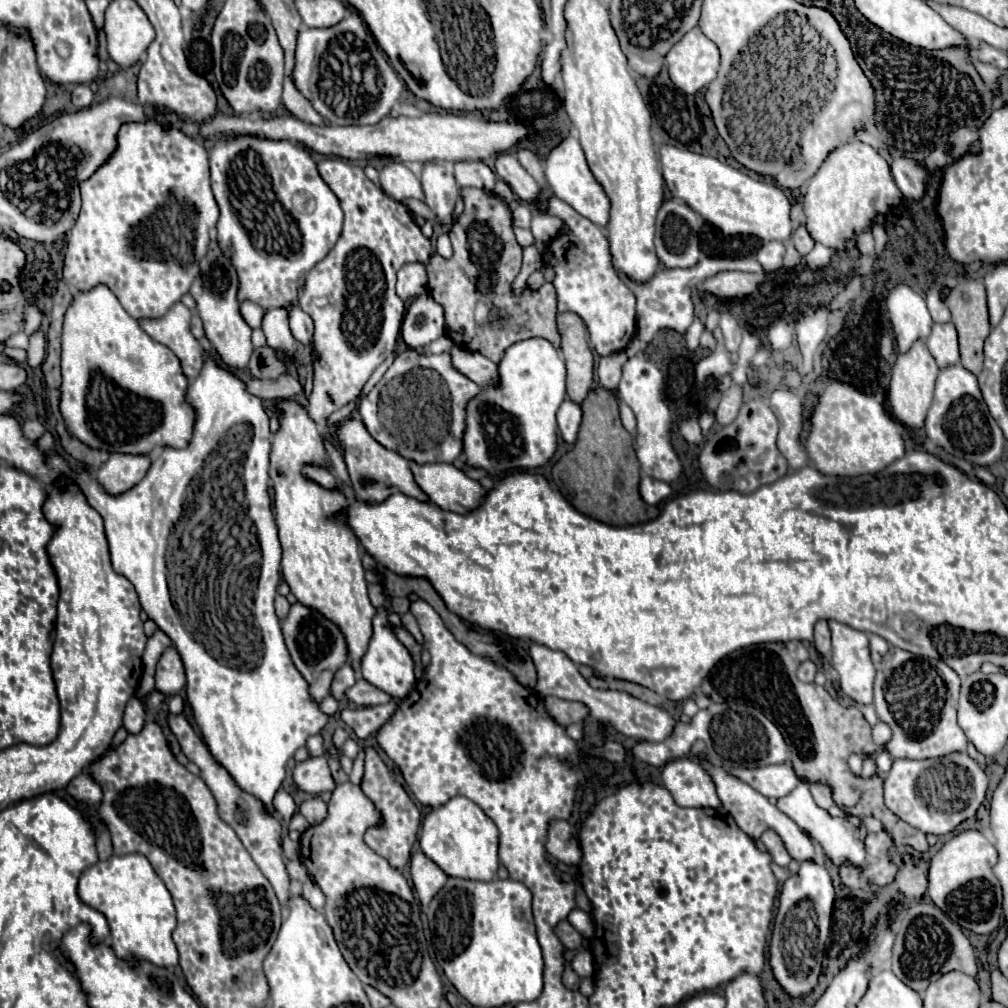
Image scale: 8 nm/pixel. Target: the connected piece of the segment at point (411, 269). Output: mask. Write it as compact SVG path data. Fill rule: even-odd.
M406 264L398 272L396 292L402 300L420 296L426 292L426 270L424 264Z

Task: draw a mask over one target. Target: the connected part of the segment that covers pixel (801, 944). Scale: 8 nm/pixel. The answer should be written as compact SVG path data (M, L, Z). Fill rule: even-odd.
M804 860L804 864L800 864L800 870L782 884L780 906L772 930L770 966L776 980L794 998L812 992L818 982L820 958L824 956L824 946L830 934L834 896L836 892L828 866L814 860Z

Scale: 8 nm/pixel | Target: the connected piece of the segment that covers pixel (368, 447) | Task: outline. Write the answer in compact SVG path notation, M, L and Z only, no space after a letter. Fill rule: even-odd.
M360 418L342 420L340 426L336 428L336 440L342 446L342 454L344 454L344 462L346 462L350 480L352 480L354 490L360 498L376 504L376 502L382 502L392 492L402 492L402 494L408 494L408 496L418 498L418 500L428 500L428 496L416 486L412 472L408 468L408 462L398 452L386 450L382 444L378 444L370 436L370 432L364 428L364 422ZM360 480L370 480L370 484L366 488L362 488Z

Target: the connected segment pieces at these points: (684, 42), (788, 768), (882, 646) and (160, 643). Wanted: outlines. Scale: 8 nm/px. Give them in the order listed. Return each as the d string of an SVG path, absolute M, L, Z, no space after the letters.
M692 28L672 50L666 54L670 80L686 94L696 94L706 88L718 72L720 52L700 28Z
M776 764L764 768L734 768L732 774L742 782L750 784L754 790L764 794L766 798L782 798L788 790L794 790L800 782L792 764Z
M870 634L870 656L872 656L872 662L878 666L882 656L888 652L888 642L876 634Z
M156 628L156 632L146 642L146 650L144 650L142 657L143 669L144 664L157 665L162 652L164 652L164 648L168 648L170 644L172 644L170 638L164 632L160 632L160 628Z

